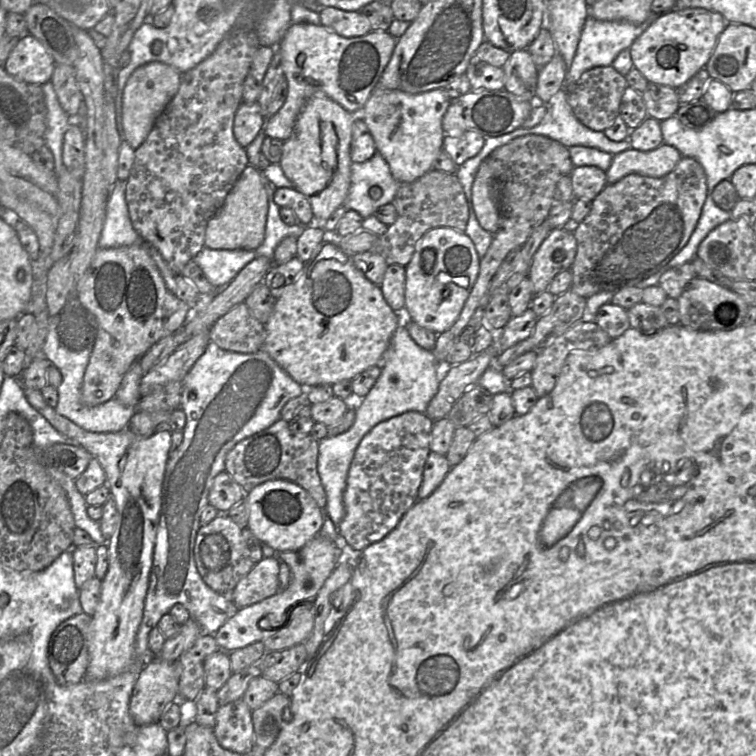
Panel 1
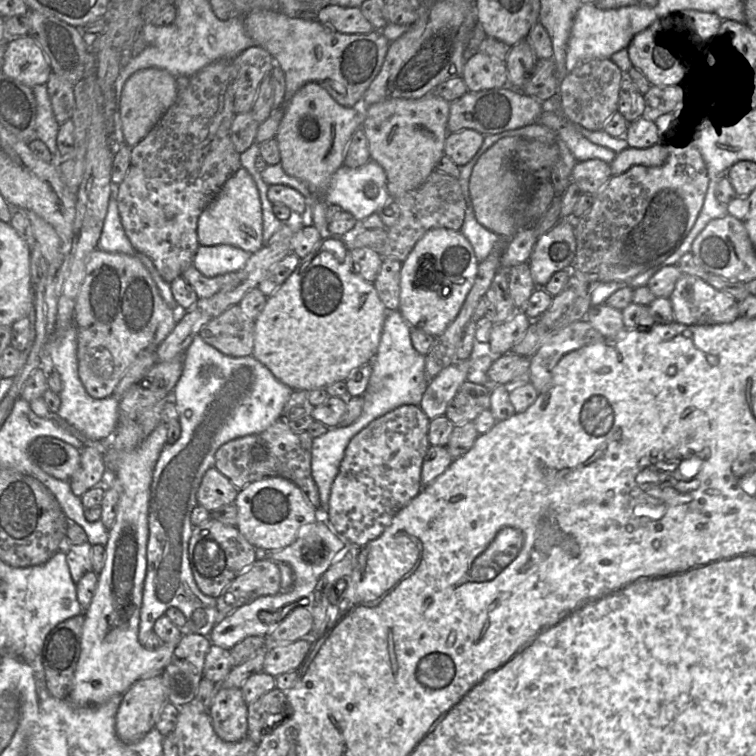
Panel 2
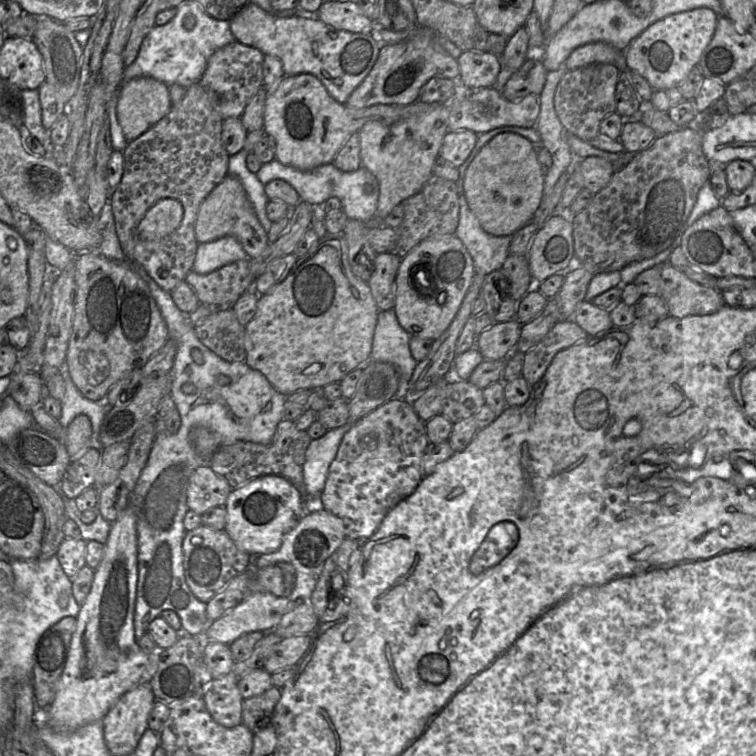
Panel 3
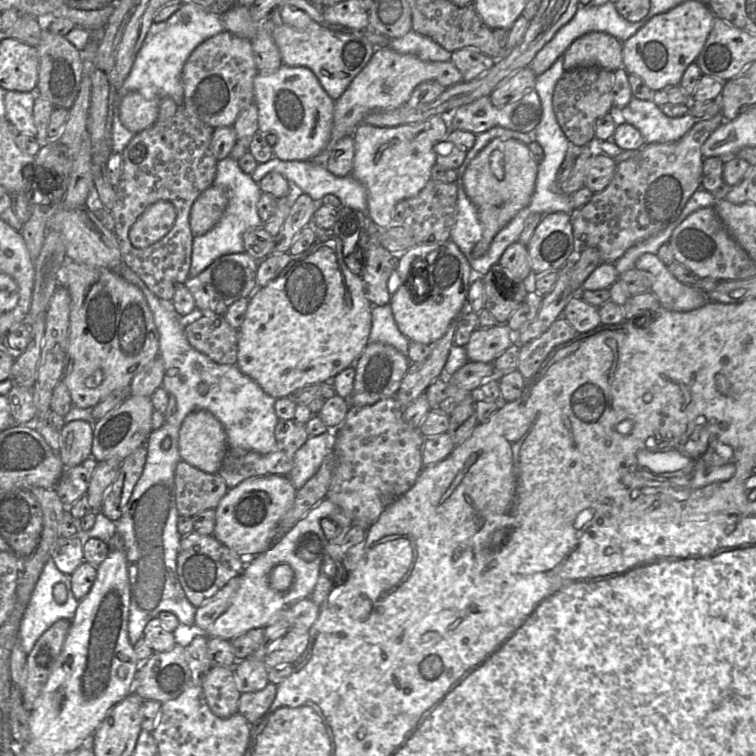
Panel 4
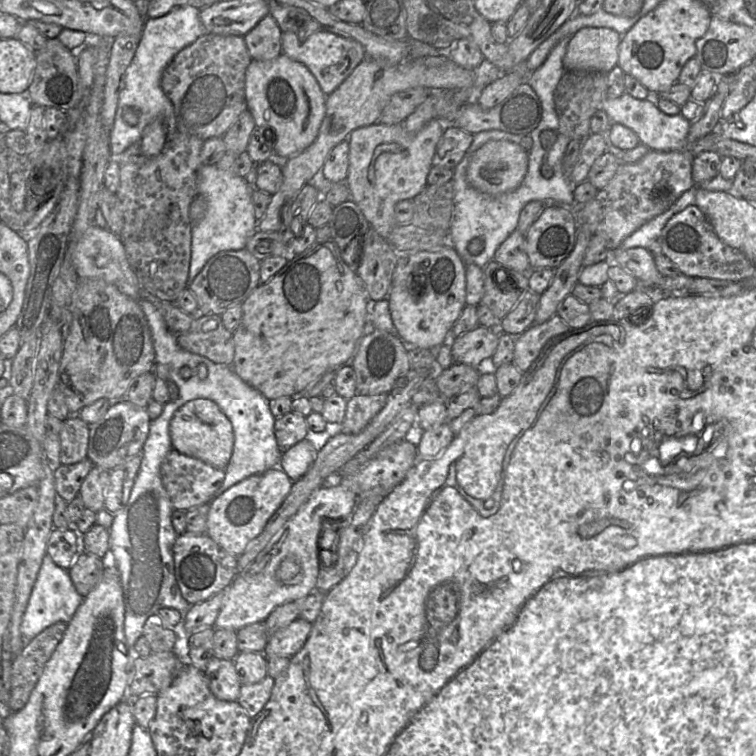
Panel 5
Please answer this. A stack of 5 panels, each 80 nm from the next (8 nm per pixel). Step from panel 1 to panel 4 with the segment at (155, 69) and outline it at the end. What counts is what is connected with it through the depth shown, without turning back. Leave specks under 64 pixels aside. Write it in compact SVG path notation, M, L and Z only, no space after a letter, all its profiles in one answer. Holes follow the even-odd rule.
M129 92L119 99L119 117L123 126L138 134L154 125L158 118L160 99L147 99L139 92Z

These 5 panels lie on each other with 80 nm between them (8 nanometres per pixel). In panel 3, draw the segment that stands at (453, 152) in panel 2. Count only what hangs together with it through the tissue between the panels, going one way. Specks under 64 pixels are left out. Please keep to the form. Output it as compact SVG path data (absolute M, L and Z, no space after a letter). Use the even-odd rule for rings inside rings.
M448 130L441 144L439 157L458 168L465 162L475 147L477 137L478 134L471 130Z

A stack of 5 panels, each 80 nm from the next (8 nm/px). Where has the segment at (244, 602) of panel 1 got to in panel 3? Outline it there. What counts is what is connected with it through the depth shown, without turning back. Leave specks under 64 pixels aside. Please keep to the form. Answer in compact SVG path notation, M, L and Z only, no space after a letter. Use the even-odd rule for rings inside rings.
M278 565L264 568L250 567L242 574L232 578L206 603L207 618L211 621L219 619L254 592L269 592L276 597L284 596L284 575L281 567Z

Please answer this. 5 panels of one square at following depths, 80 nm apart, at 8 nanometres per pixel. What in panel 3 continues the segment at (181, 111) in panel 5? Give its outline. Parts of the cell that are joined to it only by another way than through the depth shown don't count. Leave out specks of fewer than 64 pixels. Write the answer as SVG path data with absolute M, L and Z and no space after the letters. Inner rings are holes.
M235 40L209 58L199 83L206 90L212 107L223 119L240 118L246 105L263 86L264 56L259 49Z

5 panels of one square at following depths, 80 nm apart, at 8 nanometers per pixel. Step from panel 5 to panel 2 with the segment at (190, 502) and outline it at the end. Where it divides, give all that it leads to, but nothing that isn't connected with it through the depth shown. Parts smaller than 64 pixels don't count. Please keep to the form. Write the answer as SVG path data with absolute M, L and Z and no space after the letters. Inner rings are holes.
M216 468L206 471L197 491L197 503L209 512L235 502L239 490Z

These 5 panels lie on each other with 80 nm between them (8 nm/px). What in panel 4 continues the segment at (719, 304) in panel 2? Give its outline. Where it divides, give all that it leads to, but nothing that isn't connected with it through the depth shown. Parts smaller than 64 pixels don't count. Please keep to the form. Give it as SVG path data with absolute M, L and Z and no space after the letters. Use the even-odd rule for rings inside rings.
M645 253L635 263L650 282L650 290L666 310L688 312L710 301L706 292L676 279L655 254Z

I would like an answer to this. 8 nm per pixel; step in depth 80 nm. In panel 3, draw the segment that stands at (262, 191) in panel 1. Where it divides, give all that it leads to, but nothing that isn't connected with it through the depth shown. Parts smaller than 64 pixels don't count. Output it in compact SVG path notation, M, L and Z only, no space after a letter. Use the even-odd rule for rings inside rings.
M227 175L205 198L195 222L198 243L212 242L225 236L234 237L249 259L259 257L269 245L268 233L261 225L241 181L233 175Z

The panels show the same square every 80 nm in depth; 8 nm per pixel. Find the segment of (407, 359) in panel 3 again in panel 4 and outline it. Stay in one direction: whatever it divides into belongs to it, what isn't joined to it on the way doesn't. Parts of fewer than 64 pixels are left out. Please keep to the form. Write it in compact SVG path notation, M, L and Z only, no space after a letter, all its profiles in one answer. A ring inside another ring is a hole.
M390 304L373 306L369 343L384 343L393 346L407 356L410 340L398 329Z

